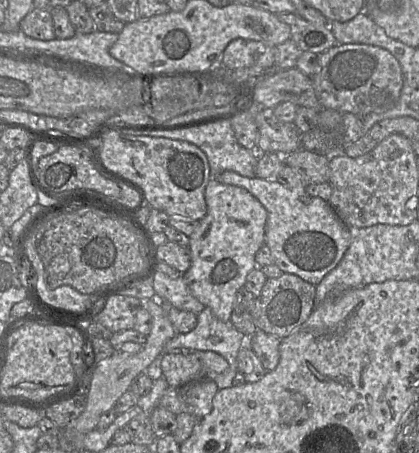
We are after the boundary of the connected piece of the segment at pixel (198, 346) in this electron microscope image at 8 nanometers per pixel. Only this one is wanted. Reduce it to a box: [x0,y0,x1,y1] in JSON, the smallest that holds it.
[159,307,244,389]

